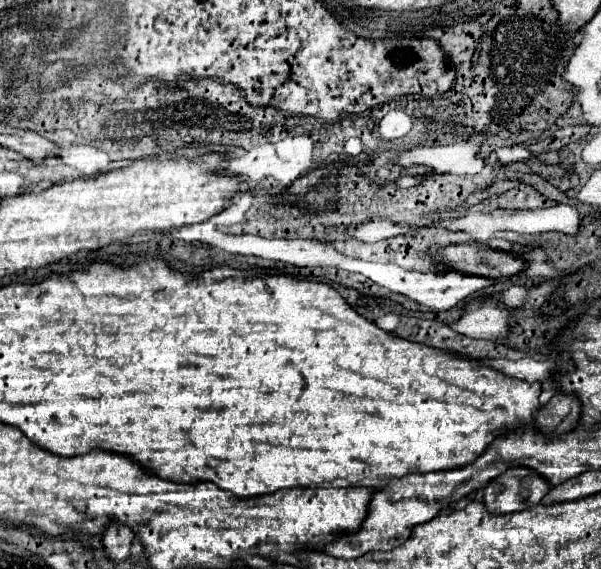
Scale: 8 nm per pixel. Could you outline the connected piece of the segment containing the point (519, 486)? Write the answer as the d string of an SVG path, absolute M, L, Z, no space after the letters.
M513 466L487 484L483 502L495 514L519 512L539 504L549 490L551 484L543 476L525 466Z

